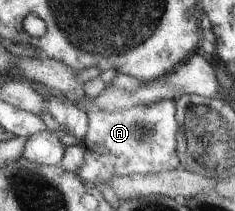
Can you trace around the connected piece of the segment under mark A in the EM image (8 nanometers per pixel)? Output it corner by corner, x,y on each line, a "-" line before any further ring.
76,91
68,95
80,107
84,107
89,115
89,133
82,143
86,151
86,166
78,173
82,179
94,184
108,182
114,178
132,176
135,179
152,177
162,172
176,170
182,167
179,157
179,122
177,119
177,106
174,100
161,100
143,107
138,105
128,110
117,110
115,113
100,111
97,103
82,93

